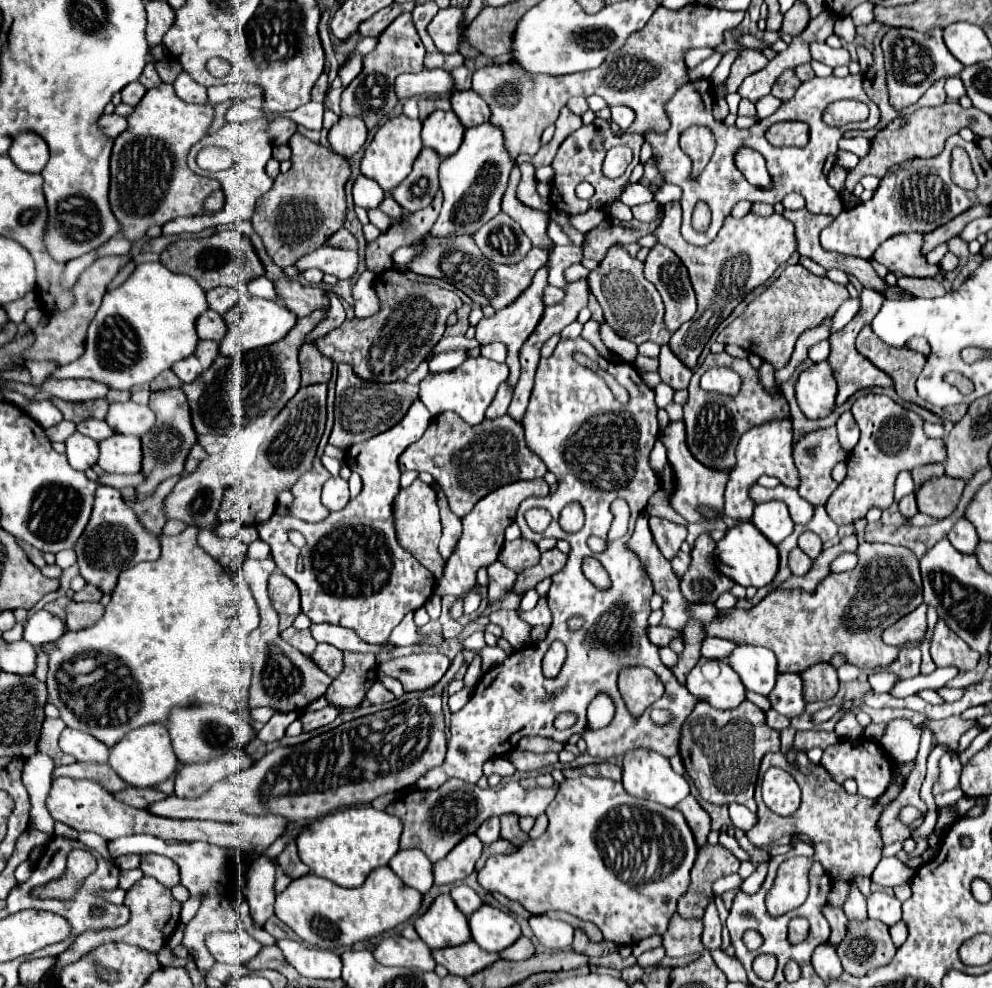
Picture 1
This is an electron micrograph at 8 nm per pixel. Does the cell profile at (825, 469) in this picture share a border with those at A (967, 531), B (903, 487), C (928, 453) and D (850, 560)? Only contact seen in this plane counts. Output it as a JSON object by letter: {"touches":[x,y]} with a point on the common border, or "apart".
{"A":"apart","B":"apart","C":{"touches":[830,494]},"D":"apart"}

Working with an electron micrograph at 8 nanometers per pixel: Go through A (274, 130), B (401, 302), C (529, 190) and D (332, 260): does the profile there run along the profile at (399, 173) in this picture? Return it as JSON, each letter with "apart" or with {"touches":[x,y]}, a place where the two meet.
{"A":"apart","B":"apart","C":"apart","D":"apart"}

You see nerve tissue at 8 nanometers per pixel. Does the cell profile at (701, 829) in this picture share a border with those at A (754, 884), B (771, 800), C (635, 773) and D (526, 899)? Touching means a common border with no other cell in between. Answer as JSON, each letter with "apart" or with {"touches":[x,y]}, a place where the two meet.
{"A":"apart","B":"apart","C":{"touches":[682,800]},"D":{"touches":[688,826]}}

